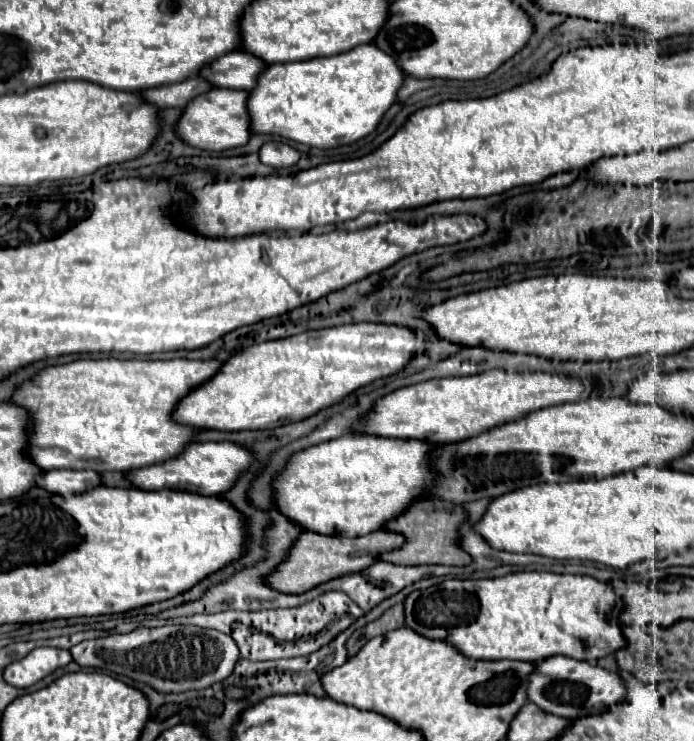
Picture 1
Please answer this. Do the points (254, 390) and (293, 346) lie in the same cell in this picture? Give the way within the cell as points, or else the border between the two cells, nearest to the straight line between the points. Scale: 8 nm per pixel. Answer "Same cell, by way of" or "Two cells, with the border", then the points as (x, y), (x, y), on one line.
Same cell, by way of (260, 389), (267, 372), (289, 364)

